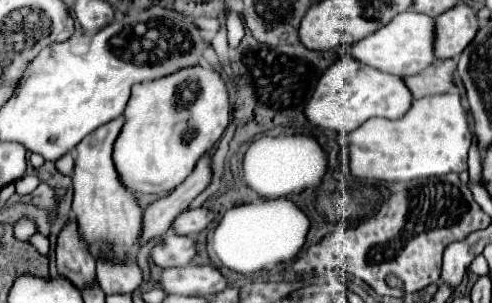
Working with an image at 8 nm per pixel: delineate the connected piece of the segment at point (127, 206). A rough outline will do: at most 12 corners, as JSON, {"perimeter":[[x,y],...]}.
{"perimeter":[[123,116],[77,144],[73,214],[95,260],[139,250],[143,210],[115,172]]}

